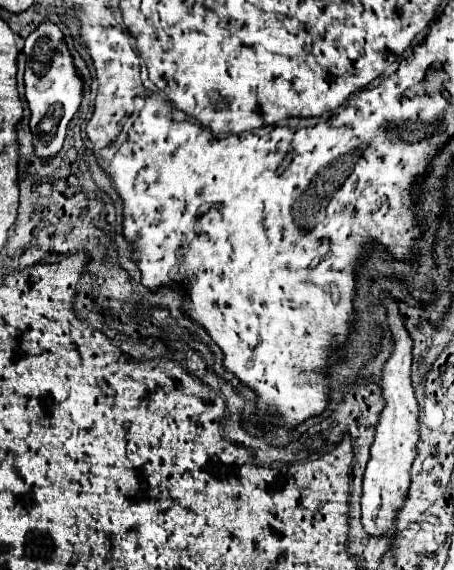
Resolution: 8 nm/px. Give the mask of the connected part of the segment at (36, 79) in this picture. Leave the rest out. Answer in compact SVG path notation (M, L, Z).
M44 19L28 37L24 43L24 55L26 55L26 73L24 73L24 97L30 107L30 129L34 133L34 149L36 155L42 159L48 159L56 155L64 143L66 127L70 119L76 115L78 105L82 101L82 89L84 81L74 65L72 53L68 51L64 33L60 27Z

